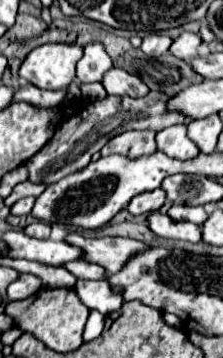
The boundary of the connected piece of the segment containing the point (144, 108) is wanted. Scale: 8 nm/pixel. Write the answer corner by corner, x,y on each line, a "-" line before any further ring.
151,91
149,95
139,97
139,99
105,97
101,101
89,103
89,107
85,107
85,111
81,109
77,115
65,119
57,127
53,139
37,155
33,155
25,163
29,169
29,179
33,183
55,183
55,181
63,179
65,175
83,169
91,161
91,155
95,151
99,151
109,139
113,139
119,133
133,131
133,129
137,129
137,131
145,131
145,129
161,131
169,125
187,125
189,121
193,121
187,115
177,115
177,111
169,111
167,109
169,99
171,97
165,93

